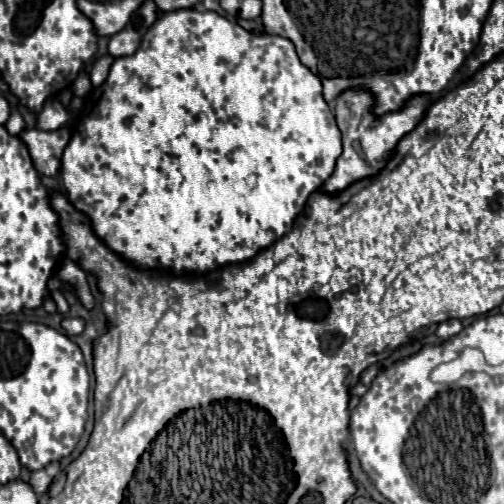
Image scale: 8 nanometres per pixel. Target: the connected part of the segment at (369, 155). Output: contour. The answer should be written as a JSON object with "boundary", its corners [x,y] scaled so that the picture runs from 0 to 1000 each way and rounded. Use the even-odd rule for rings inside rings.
{"boundary":[[[692,179],[692,183],[677,187],[669,194],[665,234],[669,234],[669,250],[681,266],[681,306],[673,310],[665,341],[645,361],[641,377],[665,385],[665,381],[685,377],[685,369],[692,369],[692,365],[700,365],[700,361],[708,361],[724,349],[748,345],[748,337],[756,337],[756,329],[764,329],[764,313],[772,313],[772,306],[780,302],[780,290],[796,278],[796,266],[808,266],[812,258],[819,258],[819,250],[835,238],[835,226],[843,226],[847,194],[851,190],[815,194],[804,206],[804,214],[796,214],[792,222],[772,222],[764,230],[744,230],[736,222],[740,190],[732,183]]]}

